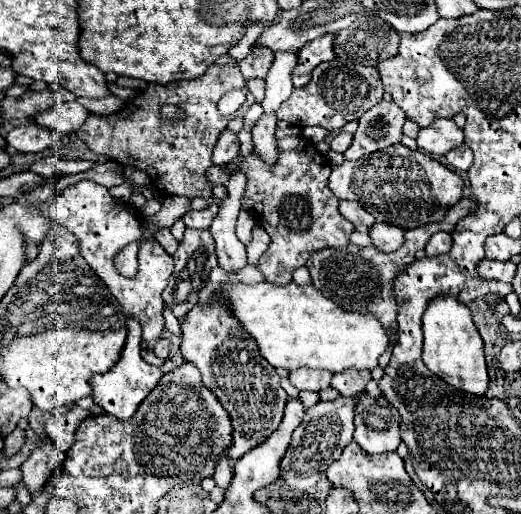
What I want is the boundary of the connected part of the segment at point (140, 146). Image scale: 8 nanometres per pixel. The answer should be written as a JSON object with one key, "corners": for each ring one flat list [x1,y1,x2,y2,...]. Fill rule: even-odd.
{"corners":[[214,63,208,67,208,73,190,81,172,81,168,85,150,83,124,106,130,109,130,113,127,110,110,115,92,113,76,135,94,153,100,153,124,167,146,171,162,195,186,195,190,199,204,197,212,203,212,183,206,179,206,171,212,167,212,149,230,121,218,113,216,105,220,97,232,89,246,91,246,81,238,63],[162,105,176,105,184,111,184,119,172,123,162,121]]}

